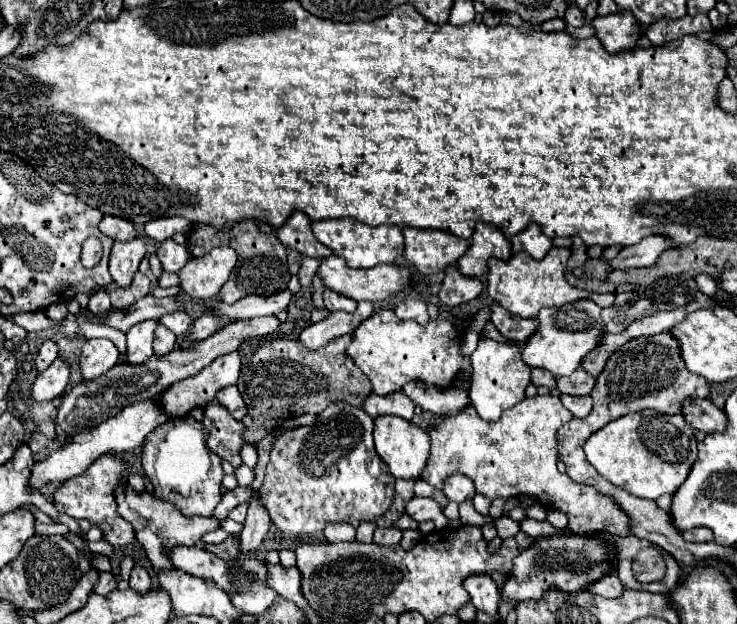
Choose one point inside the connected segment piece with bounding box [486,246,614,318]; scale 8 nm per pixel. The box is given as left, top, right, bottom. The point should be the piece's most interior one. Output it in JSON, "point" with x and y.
{"point":[524,286]}

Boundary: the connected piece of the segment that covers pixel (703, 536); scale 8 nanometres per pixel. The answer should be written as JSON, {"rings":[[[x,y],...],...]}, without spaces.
{"rings":[[[692,528],[692,530],[684,532],[682,538],[690,540],[690,542],[712,542],[714,540],[710,528]]]}

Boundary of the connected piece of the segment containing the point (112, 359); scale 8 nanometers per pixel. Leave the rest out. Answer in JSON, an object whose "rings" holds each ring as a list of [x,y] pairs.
{"rings":[[[86,340],[80,354],[80,374],[84,380],[92,380],[96,376],[106,374],[120,360],[120,352],[110,340]]]}

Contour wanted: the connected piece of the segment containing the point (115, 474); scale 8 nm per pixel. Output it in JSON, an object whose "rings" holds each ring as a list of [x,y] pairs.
{"rings":[[[110,454],[100,456],[84,474],[74,476],[66,482],[60,484],[60,488],[54,492],[54,506],[58,512],[64,512],[76,520],[88,520],[94,526],[98,526],[102,530],[102,540],[106,540],[108,544],[112,544],[114,548],[126,546],[130,542],[134,542],[134,530],[132,526],[118,516],[116,512],[116,504],[114,504],[114,488],[118,486],[118,482],[122,480],[122,476],[126,476],[126,464],[118,462],[116,458],[112,458]]]}

